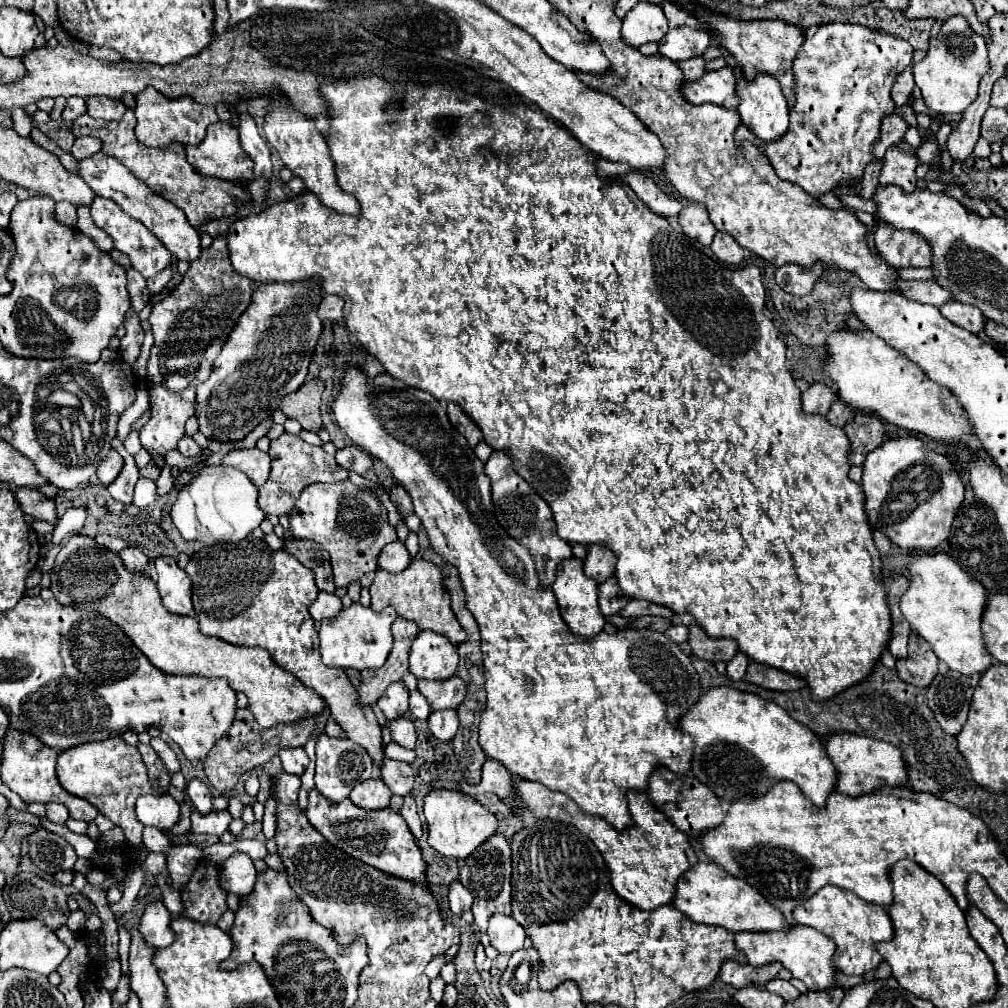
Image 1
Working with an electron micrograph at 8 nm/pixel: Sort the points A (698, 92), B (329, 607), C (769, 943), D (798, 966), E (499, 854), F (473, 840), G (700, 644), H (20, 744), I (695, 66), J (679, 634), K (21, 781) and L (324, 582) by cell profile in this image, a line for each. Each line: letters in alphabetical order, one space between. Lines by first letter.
A
B
C D
E
F
G
H K
I
J
L

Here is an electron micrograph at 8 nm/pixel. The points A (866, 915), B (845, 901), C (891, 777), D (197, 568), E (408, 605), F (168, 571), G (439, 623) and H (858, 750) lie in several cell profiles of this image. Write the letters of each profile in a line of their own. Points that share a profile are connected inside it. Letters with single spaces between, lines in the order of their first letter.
A B
C H
D
E G
F

